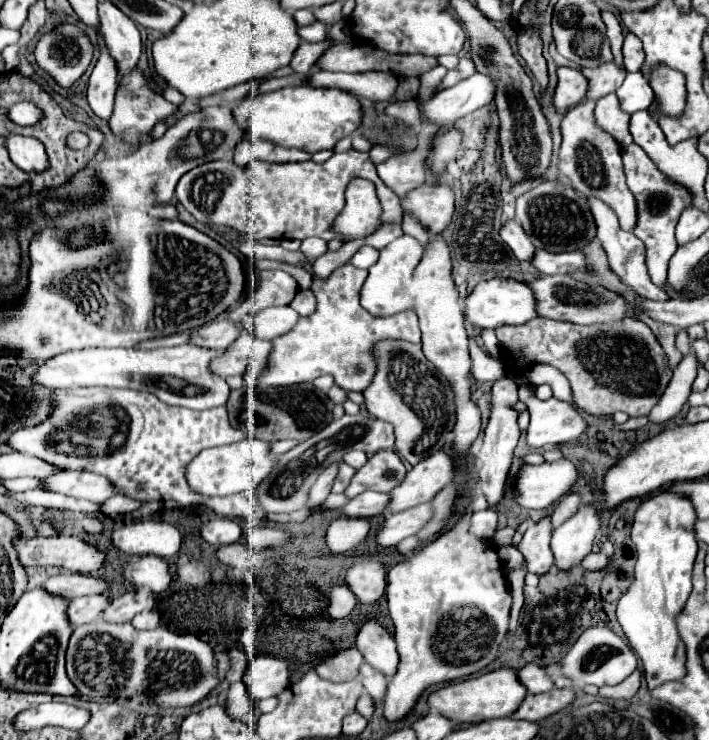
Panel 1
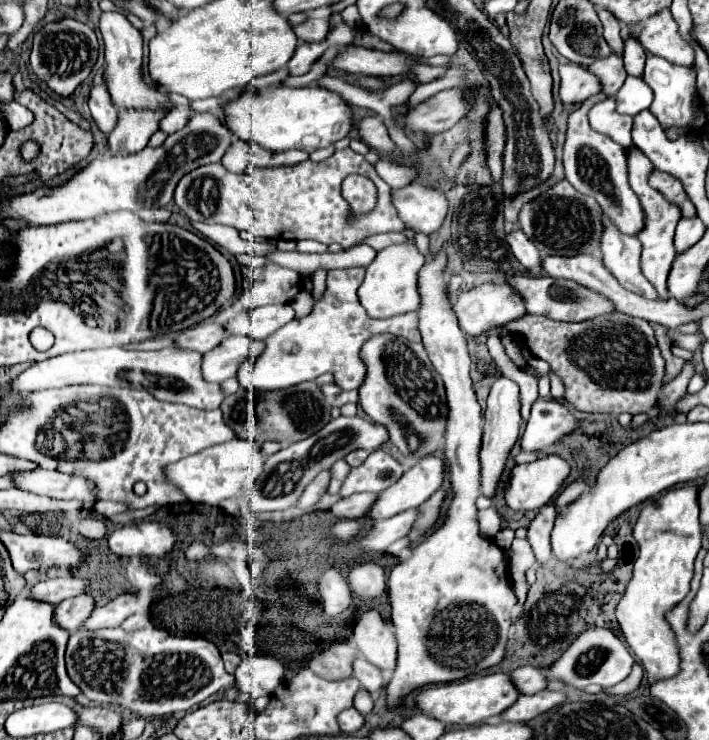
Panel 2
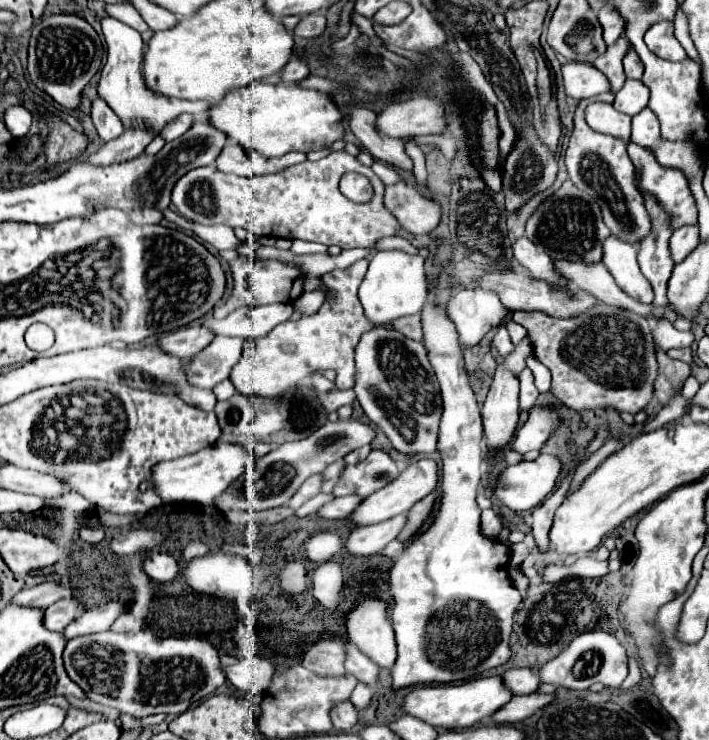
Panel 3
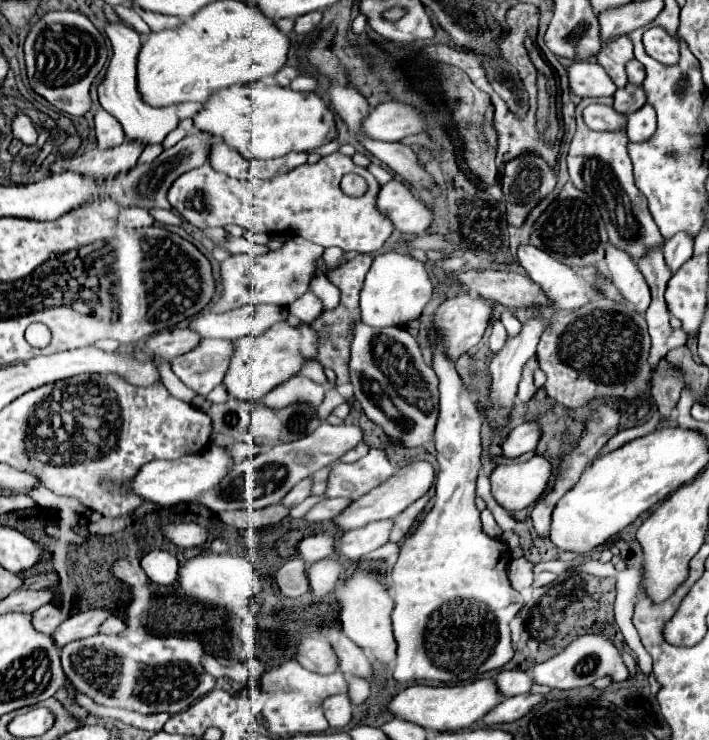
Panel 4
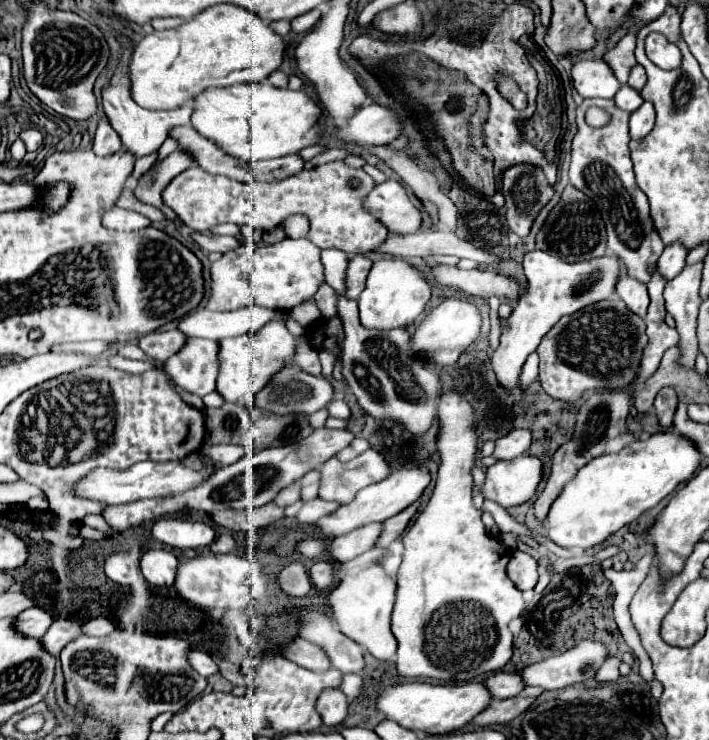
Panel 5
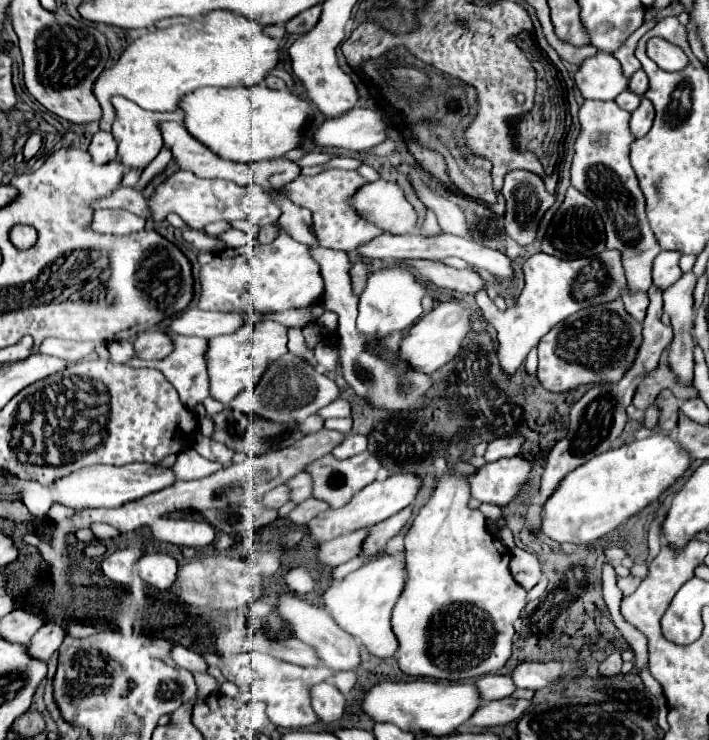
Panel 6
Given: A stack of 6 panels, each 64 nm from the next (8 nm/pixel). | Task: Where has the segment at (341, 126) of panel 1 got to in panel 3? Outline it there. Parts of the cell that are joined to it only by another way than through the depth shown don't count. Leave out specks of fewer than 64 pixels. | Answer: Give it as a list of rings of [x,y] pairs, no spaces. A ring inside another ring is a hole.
[[[256,82],[246,88],[238,88],[234,92],[228,92],[216,106],[212,106],[208,118],[212,120],[212,126],[220,128],[228,138],[268,158],[284,156],[292,150],[322,150],[344,136],[344,114],[338,104],[318,90],[294,84],[274,86]]]

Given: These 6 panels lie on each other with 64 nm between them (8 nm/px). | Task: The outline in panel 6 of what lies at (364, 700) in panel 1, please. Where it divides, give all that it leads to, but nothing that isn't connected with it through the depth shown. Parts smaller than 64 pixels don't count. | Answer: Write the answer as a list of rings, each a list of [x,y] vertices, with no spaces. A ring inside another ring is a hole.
[[[338,672],[338,674],[332,678],[332,682],[340,688],[342,694],[348,694],[348,692],[354,688],[356,680],[358,680],[358,674],[356,674],[356,672]]]

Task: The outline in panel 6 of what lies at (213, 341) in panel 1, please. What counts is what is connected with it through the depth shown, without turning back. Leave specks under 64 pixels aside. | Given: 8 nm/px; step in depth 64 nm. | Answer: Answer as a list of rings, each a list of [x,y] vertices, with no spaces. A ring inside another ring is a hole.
[[[150,330],[150,332],[142,332],[136,338],[134,348],[136,348],[138,358],[162,360],[174,350],[174,342],[172,342],[170,334],[166,334],[162,330]]]

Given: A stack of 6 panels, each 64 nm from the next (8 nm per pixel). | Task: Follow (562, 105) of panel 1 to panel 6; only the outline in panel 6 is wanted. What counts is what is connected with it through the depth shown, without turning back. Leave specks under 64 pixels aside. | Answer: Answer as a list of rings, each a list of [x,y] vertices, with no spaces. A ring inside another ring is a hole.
[[[598,52],[578,66],[576,86],[584,98],[614,100],[620,90],[628,88],[628,80],[620,72],[620,64],[612,54]]]

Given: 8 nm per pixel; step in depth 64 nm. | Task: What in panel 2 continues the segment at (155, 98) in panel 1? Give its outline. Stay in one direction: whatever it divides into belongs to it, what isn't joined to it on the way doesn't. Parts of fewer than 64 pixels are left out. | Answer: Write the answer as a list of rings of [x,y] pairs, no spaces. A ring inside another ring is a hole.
[[[122,110],[118,112],[118,122],[114,130],[110,132],[110,148],[112,152],[120,152],[126,148],[128,142],[128,154],[134,154],[142,150],[150,136],[158,130],[158,122],[166,116],[166,110]]]

